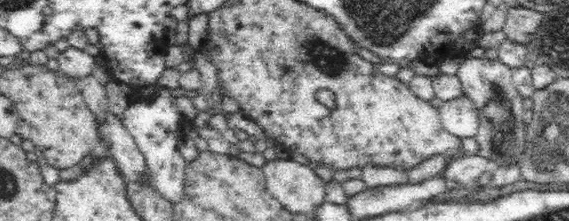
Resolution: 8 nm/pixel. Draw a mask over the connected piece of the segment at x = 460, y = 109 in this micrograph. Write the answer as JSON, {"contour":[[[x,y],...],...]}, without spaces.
{"contour":[[[465,95],[456,100],[444,101],[437,110],[448,133],[459,139],[477,136],[480,126],[479,110]]]}

